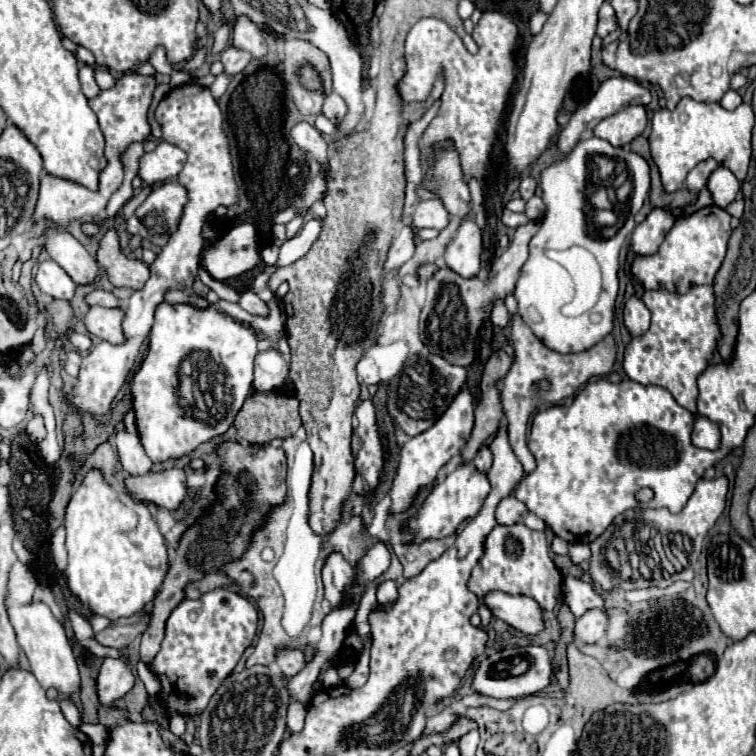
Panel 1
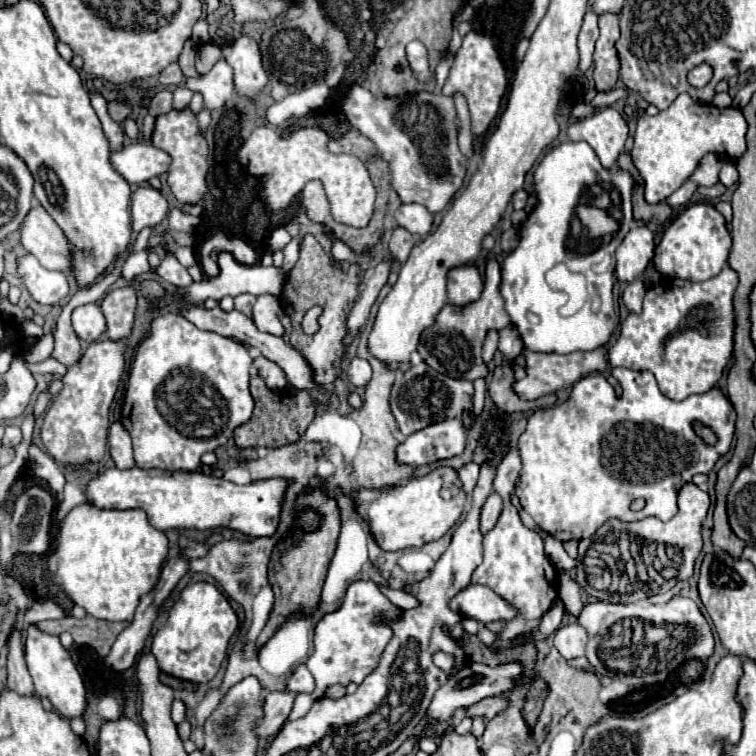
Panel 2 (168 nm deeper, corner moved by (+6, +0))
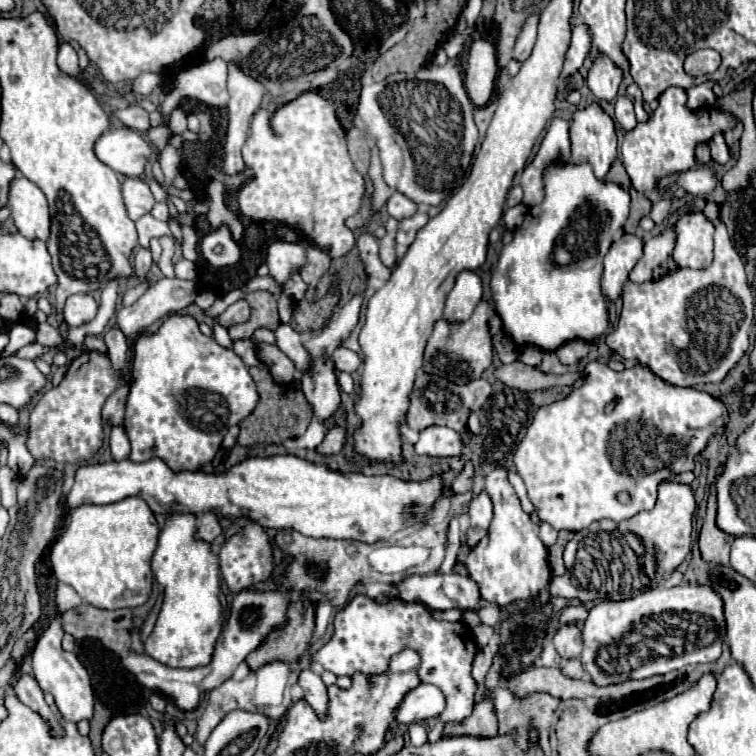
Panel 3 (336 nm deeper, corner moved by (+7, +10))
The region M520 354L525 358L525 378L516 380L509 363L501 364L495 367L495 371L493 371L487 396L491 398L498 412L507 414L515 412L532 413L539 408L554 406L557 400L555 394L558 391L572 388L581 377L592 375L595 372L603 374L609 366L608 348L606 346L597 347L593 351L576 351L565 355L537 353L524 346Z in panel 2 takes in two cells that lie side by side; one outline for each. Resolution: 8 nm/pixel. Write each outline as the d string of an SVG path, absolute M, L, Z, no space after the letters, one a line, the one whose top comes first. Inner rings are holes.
M524 346L520 354L525 358L525 378L515 380L512 383L512 388L516 395L520 396L520 399L526 401L534 400L544 395L556 394L561 389L572 388L581 377L592 375L595 372L603 374L609 366L608 348L606 346L597 347L593 351L576 351L565 355L537 353Z
M504 363L495 367L491 383L488 385L487 396L495 404L498 412L515 413L528 412L532 413L539 408L548 408L554 406L557 397L555 394L541 396L534 400L523 400L513 391L512 383L515 382L513 370L511 370L509 363Z

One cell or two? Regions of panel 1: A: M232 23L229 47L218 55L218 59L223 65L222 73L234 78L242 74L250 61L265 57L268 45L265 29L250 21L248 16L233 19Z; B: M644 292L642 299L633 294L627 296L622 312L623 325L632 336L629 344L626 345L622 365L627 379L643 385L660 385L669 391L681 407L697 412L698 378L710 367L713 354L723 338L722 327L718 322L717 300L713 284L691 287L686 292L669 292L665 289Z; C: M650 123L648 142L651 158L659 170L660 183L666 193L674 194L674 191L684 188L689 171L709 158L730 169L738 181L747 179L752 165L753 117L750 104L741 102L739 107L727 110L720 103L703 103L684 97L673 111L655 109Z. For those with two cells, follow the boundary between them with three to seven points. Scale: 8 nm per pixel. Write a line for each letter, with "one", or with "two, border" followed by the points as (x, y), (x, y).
A: two, border (229, 45), (244, 50), (252, 59)
B: two, border (642, 299), (642, 302), (650, 312), (649, 325), (641, 334), (632, 337)
C: one

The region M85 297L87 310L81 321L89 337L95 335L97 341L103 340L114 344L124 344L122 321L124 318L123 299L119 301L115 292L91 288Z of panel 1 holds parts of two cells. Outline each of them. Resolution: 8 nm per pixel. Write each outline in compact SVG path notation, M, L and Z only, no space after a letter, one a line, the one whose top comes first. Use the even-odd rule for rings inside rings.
M91 288L91 293L85 297L85 301L87 301L84 305L85 307L93 307L98 305L100 307L107 308L123 308L123 299L119 301L115 295L115 292L108 292L97 288Z
M95 305L86 307L87 315L81 321L89 337L95 335L97 341L103 340L114 344L124 344L122 333L123 308L107 308Z

